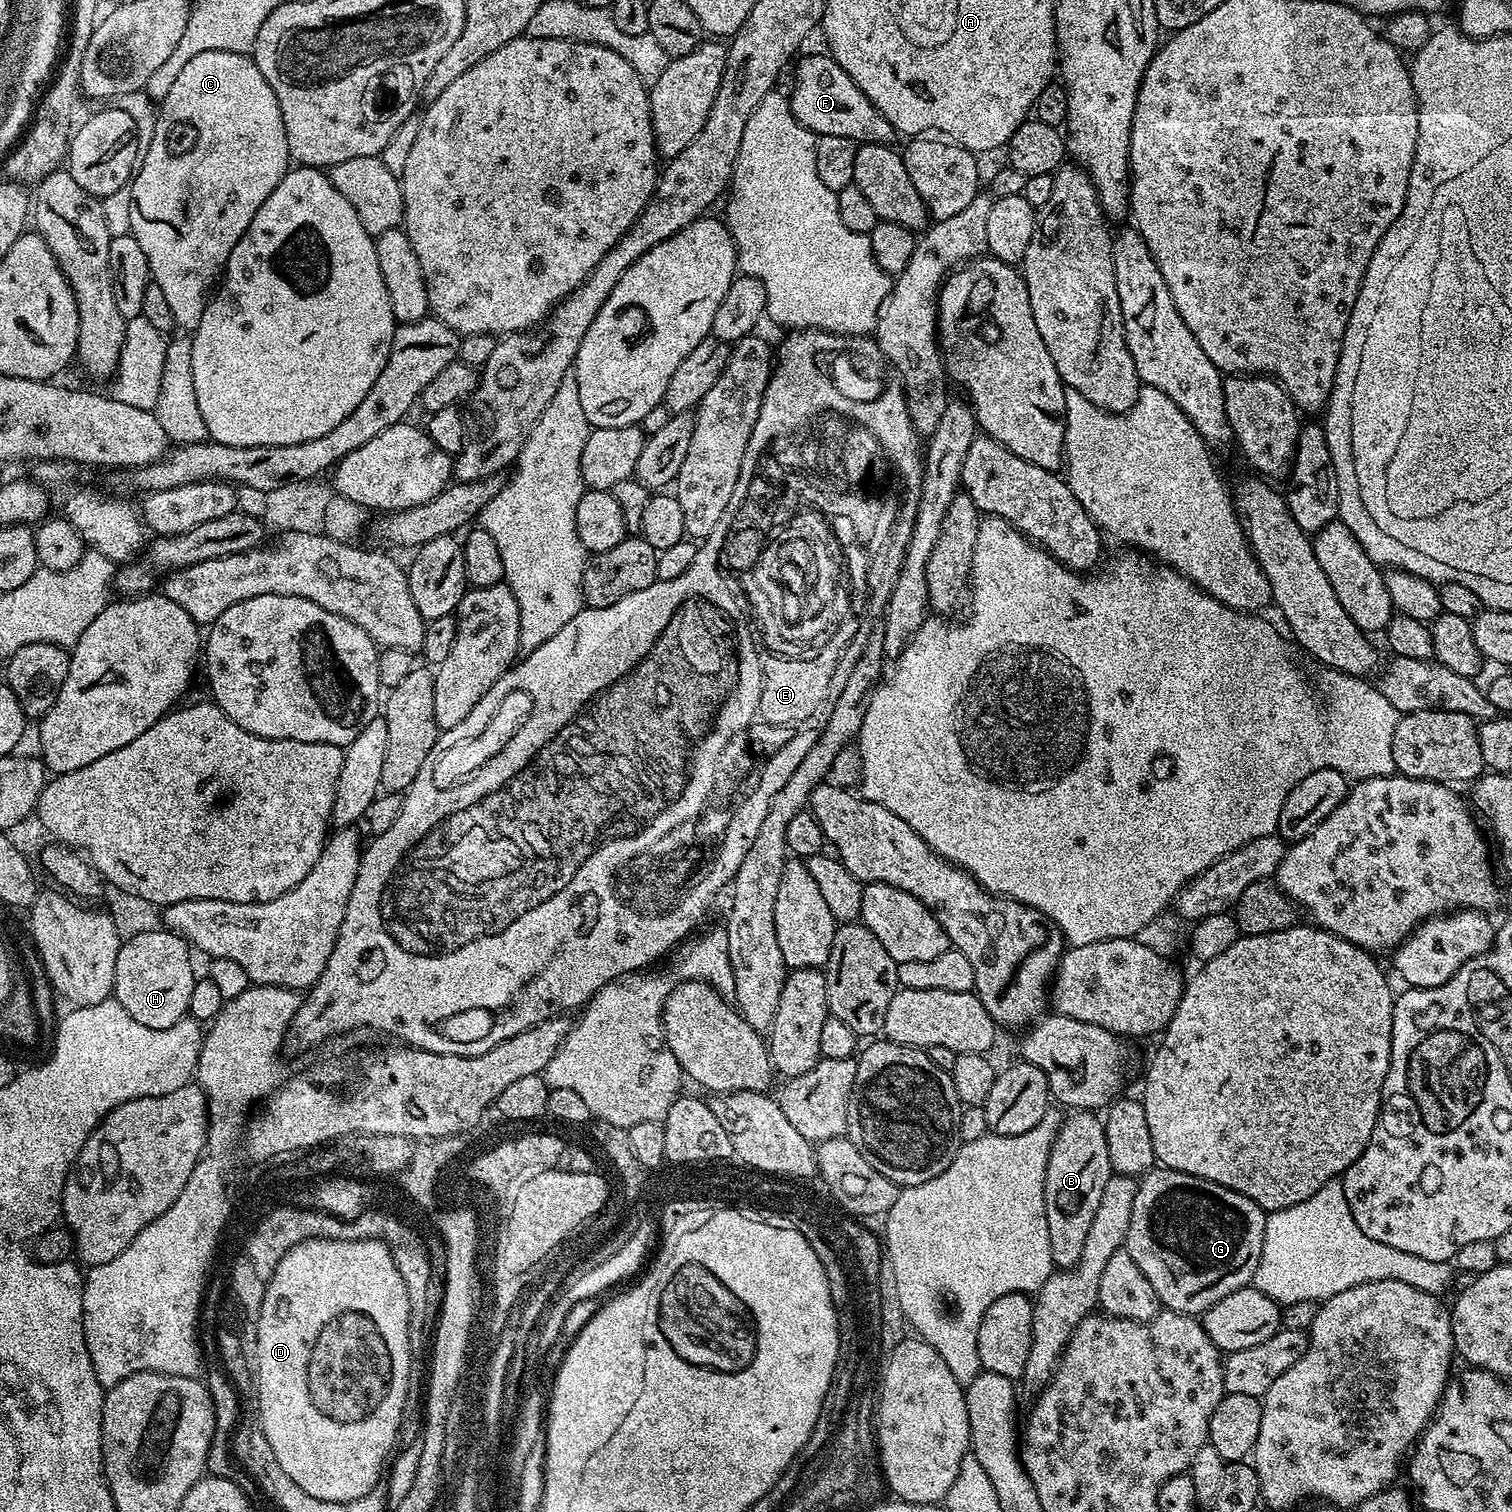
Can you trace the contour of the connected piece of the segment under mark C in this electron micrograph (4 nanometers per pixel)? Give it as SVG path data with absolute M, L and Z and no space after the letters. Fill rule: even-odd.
M210 51L194 56L188 60L187 65L178 74L174 86L171 86L164 100L159 101L158 108L160 108L160 113L156 116L156 125L152 128L152 137L148 140L144 161L141 162L140 169L137 170L136 177L132 180L132 193L127 197L130 202L130 226L132 227L130 235L136 239L138 246L142 246L142 251L146 253L146 262L150 266L152 275L151 283L156 284L166 294L170 311L174 314L176 328L184 330L187 329L184 328L187 324L189 327L202 322L204 307L209 302L214 285L221 279L234 246L238 246L238 238L246 234L258 207L262 206L262 202L270 196L274 188L278 186L278 182L285 176L290 167L291 156L277 96L270 88L270 84L266 82L266 78L262 76L262 72L258 70L255 60L249 55L228 51Z

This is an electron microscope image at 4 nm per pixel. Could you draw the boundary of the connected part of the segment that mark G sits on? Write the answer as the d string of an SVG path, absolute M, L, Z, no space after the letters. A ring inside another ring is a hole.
M1156 1166L1139 1177L1124 1247L1128 1249L1130 1258L1134 1258L1138 1270L1146 1274L1150 1286L1154 1286L1154 1294L1158 1294L1161 1305L1167 1311L1203 1314L1214 1306L1214 1302L1226 1298L1226 1294L1234 1294L1234 1290L1252 1284L1262 1258L1267 1221L1263 1208L1226 1186L1218 1186L1218 1182Z

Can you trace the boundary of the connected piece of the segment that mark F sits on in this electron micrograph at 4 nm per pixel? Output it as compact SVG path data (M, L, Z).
M801 55L795 61L796 84L788 97L797 122L819 137L850 138L857 144L888 144L892 139L897 139L896 131L886 118L882 118L880 111L862 94L858 86L854 85L846 70L842 70L842 66L838 66L838 62L831 55L823 55Z

